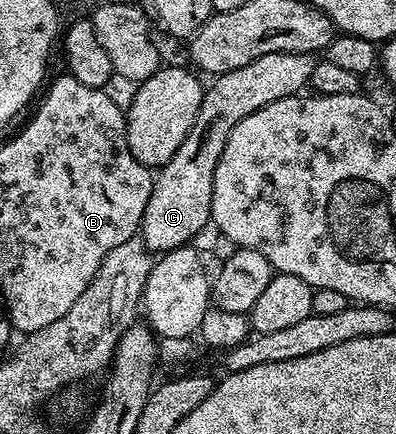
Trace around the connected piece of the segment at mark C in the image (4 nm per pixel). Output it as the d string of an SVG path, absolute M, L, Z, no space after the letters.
M312 53L260 55L260 59L252 59L245 67L236 67L236 71L217 74L211 80L214 82L205 86L192 131L188 131L184 143L176 147L176 155L172 155L168 164L157 170L152 195L148 195L148 207L144 207L140 236L151 254L161 255L181 245L190 245L193 237L211 224L216 163L220 163L232 127L252 115L252 111L268 107L268 103L301 94L310 85L315 64L316 57Z

